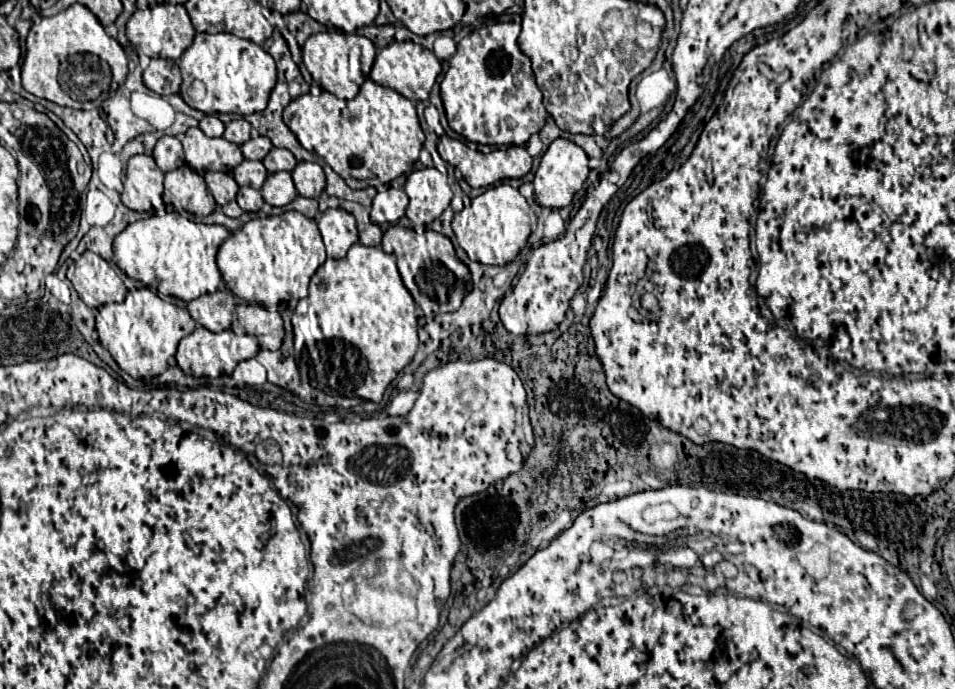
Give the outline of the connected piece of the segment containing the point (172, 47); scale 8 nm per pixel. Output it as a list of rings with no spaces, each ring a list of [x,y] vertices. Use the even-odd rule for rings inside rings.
[[[157,4],[157,6],[151,6],[151,8],[145,8],[145,10],[137,10],[129,20],[127,20],[127,38],[129,42],[133,44],[133,48],[139,52],[141,56],[141,50],[145,56],[149,58],[171,58],[171,60],[177,60],[193,42],[193,36],[195,36],[195,30],[193,30],[193,24],[189,20],[189,14],[185,10],[185,6],[177,4],[177,6],[171,6],[171,4]]]

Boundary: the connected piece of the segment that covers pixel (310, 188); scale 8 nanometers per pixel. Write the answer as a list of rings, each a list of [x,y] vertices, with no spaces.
[[[299,162],[291,176],[297,192],[305,198],[319,198],[325,190],[325,172],[317,162]]]

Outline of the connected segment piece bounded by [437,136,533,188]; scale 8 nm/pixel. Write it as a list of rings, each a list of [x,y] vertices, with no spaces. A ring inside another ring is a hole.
[[[441,138],[439,146],[437,146],[441,158],[453,166],[457,166],[465,178],[465,182],[471,188],[483,188],[483,186],[491,186],[497,180],[509,180],[509,178],[523,178],[532,168],[533,158],[527,154],[525,146],[509,146],[505,150],[493,150],[489,154],[483,154],[479,150],[471,150],[467,148],[463,142],[453,140],[453,138]]]

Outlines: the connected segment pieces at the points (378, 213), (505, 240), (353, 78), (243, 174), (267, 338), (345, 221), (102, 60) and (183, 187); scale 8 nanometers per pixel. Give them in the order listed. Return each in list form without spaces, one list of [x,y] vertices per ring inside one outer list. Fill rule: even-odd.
[[[387,188],[383,192],[377,192],[373,198],[373,210],[371,220],[373,224],[395,224],[407,210],[409,198],[401,188]]]
[[[508,184],[493,186],[485,190],[481,196],[471,200],[469,206],[469,218],[463,224],[461,212],[453,218],[453,232],[457,236],[459,246],[477,262],[491,264],[491,266],[505,266],[509,264],[521,248],[527,244],[527,238],[531,234],[531,218],[529,218],[529,204],[519,194],[517,188],[511,188]]]
[[[336,28],[332,29],[335,29],[335,31],[319,32],[307,38],[305,46],[302,46],[302,60],[305,62],[307,70],[311,72],[313,80],[321,88],[335,94],[337,98],[351,100],[351,98],[357,96],[363,80],[369,76],[369,70],[373,66],[375,54],[377,54],[377,48],[369,38],[358,35],[356,31],[345,33]]]
[[[243,160],[235,170],[233,170],[233,178],[239,186],[251,186],[251,188],[261,188],[265,178],[267,178],[267,170],[263,166],[263,162],[253,162],[253,160]]]
[[[241,304],[237,306],[237,320],[232,330],[241,335],[253,334],[259,340],[261,348],[277,350],[283,342],[283,320],[277,312],[269,312],[259,304]]]
[[[341,208],[323,212],[317,220],[317,226],[329,258],[343,258],[347,250],[359,242],[355,218]]]
[[[73,4],[31,26],[27,54],[24,54],[21,66],[21,84],[33,96],[75,110],[93,110],[125,82],[125,76],[127,56],[123,48],[83,4]]]
[[[181,166],[181,168],[175,168],[165,174],[163,201],[165,204],[172,205],[177,212],[183,210],[189,214],[195,214],[195,216],[209,216],[217,208],[217,202],[213,200],[203,176],[197,174],[195,170],[191,170],[189,166]]]

